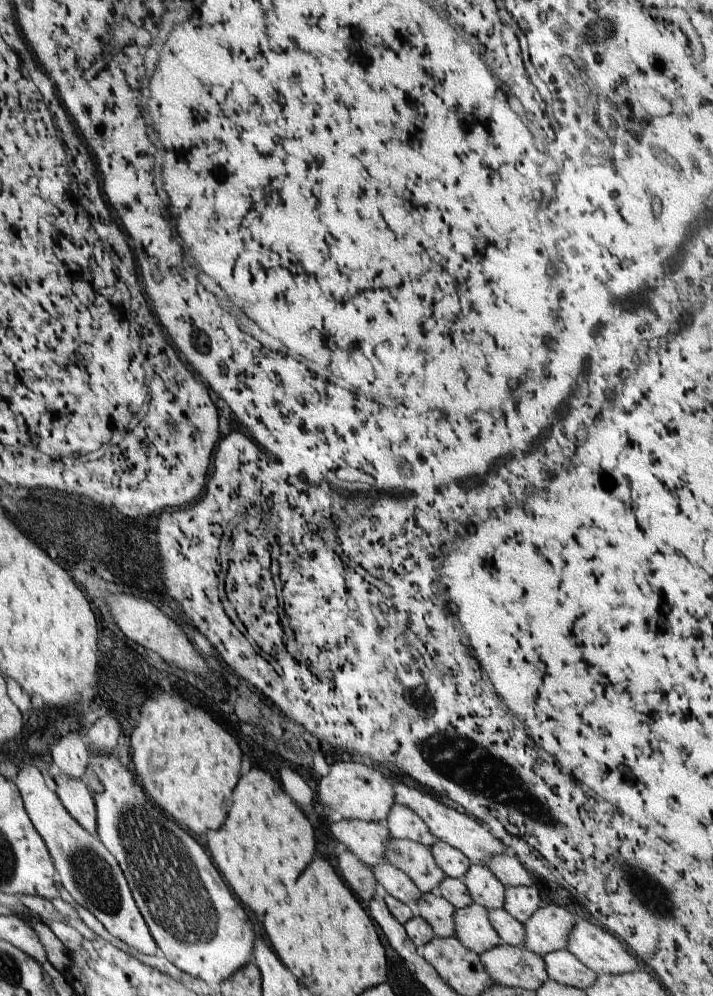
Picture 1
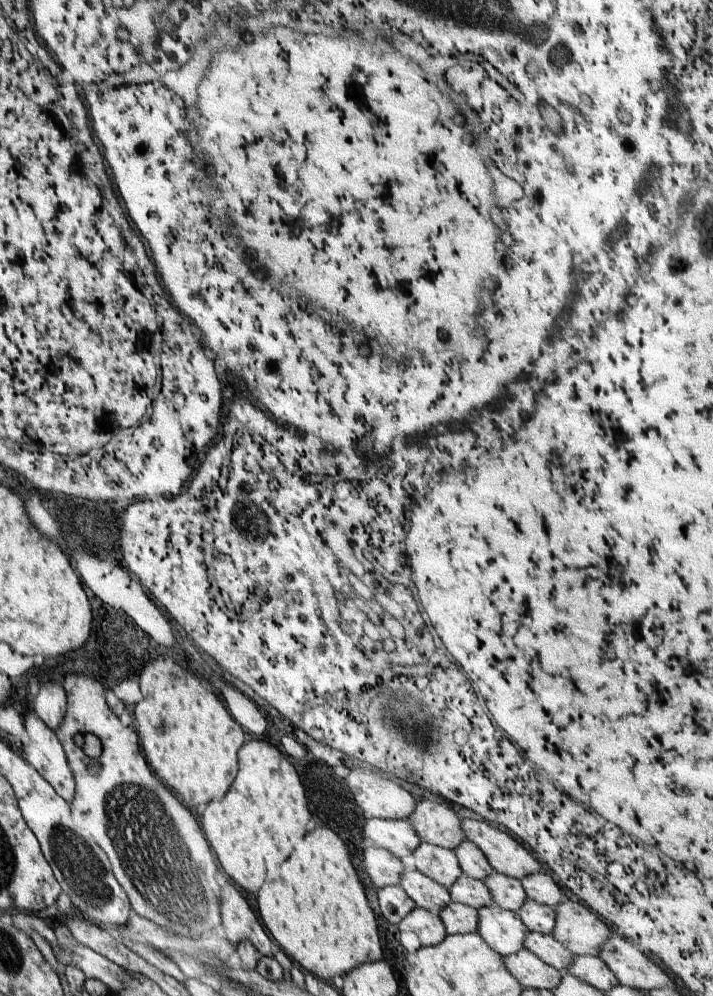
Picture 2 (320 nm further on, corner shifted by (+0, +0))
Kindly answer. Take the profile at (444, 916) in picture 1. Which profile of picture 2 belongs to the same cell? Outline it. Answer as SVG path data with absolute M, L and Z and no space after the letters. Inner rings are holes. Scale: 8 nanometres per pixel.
M452 901L439 912L448 935L476 933L479 912L472 907Z

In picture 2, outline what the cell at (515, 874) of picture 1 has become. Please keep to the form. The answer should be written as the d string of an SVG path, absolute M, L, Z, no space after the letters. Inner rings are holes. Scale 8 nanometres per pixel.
M540 871L521 881L528 898L550 906L559 905L565 899L562 886L547 871Z

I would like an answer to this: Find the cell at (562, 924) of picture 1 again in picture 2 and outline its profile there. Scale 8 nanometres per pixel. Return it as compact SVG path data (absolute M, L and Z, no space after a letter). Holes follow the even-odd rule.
M565 898L555 906L552 936L575 955L598 957L603 944L614 934L581 901Z

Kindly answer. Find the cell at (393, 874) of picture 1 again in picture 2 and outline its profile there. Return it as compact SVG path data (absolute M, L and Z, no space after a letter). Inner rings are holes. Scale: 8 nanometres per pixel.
M420 871L404 872L400 886L418 907L429 910L432 914L439 912L452 902L449 890Z

